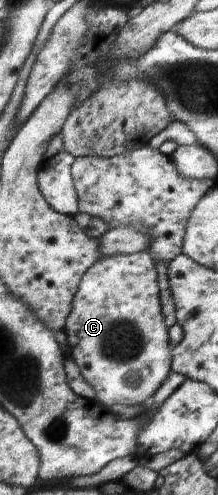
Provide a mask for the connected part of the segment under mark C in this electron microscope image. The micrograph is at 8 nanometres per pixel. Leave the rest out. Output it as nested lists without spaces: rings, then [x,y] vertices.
[[[142,251],[101,256],[88,269],[80,281],[79,291],[72,301],[72,313],[63,331],[67,337],[69,356],[81,372],[81,378],[95,390],[95,401],[108,408],[114,404],[141,405],[143,400],[156,395],[164,385],[171,372],[171,350],[167,342],[171,334],[167,334],[167,328],[156,264],[148,251]]]

